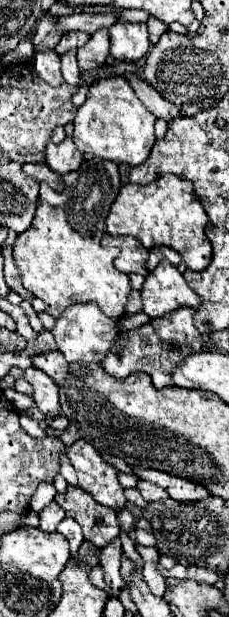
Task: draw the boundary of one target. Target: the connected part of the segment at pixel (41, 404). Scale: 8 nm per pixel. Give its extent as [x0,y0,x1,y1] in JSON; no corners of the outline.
[24,368,60,416]

